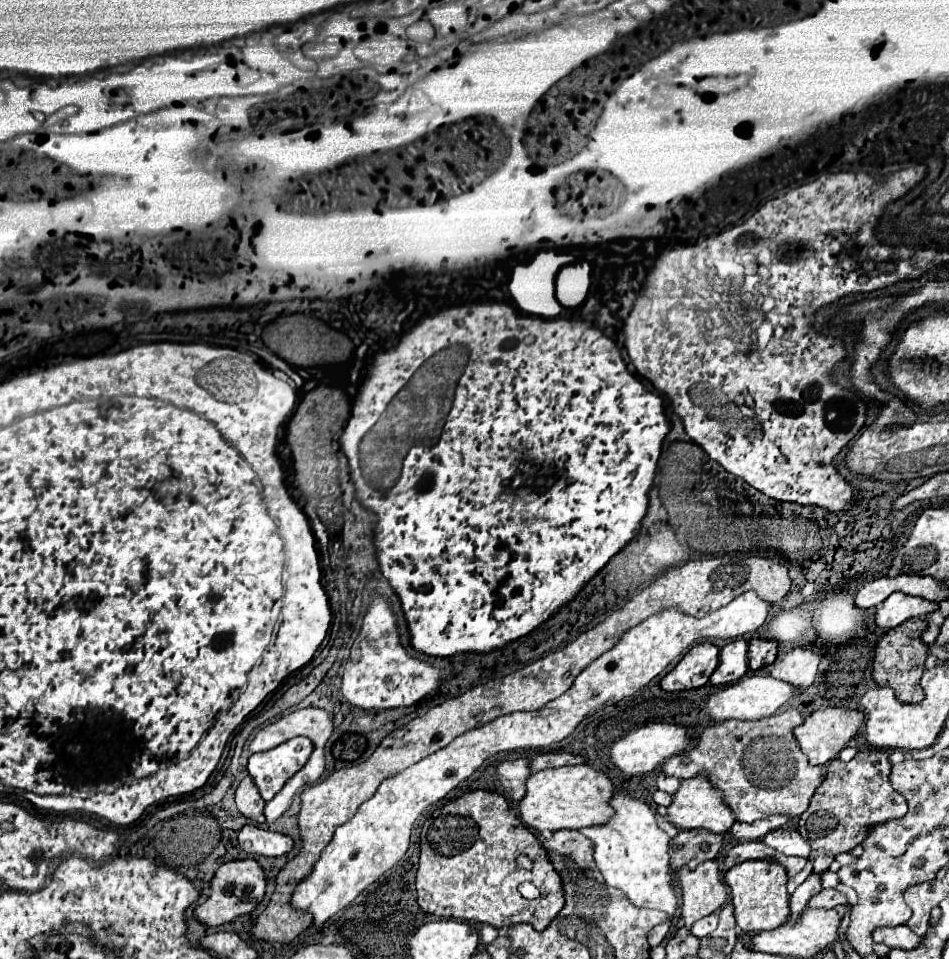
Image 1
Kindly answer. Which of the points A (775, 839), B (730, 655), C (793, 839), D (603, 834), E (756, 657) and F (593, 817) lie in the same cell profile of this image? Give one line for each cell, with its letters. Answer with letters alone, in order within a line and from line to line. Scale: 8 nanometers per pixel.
A C
B
D
E
F

